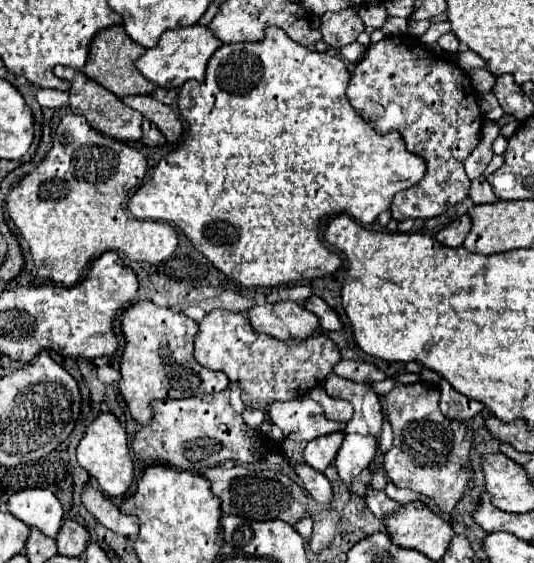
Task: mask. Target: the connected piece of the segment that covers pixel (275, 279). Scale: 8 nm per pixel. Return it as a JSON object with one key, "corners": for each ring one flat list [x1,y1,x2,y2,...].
{"corners":[[276,26,266,30,266,38,262,42,222,44,208,62,204,81,189,80,180,88,178,110,188,124,188,134,184,136,184,140,174,152,170,152,168,156,160,160,160,164,154,170,154,176,150,176,150,182,144,182,136,190,136,194,128,200,128,210,136,218,164,220,178,226,190,238,194,248,198,248,220,272,224,272,228,278,234,278,248,288,254,288,254,286,276,288,276,286,298,284,302,280,314,280,314,278,322,278,326,274,338,272,342,268,342,258,336,252,328,250,318,236,322,218,330,214,348,214,360,224,372,224,378,220,378,216,384,210,390,208,396,192,414,186,426,174,426,160,406,150,406,144,402,136,398,134,398,130,378,134,372,128,372,124,352,108,352,104,346,98,348,82,350,82,350,72,340,58,302,46,294,42,292,38,288,38,288,34]]}

